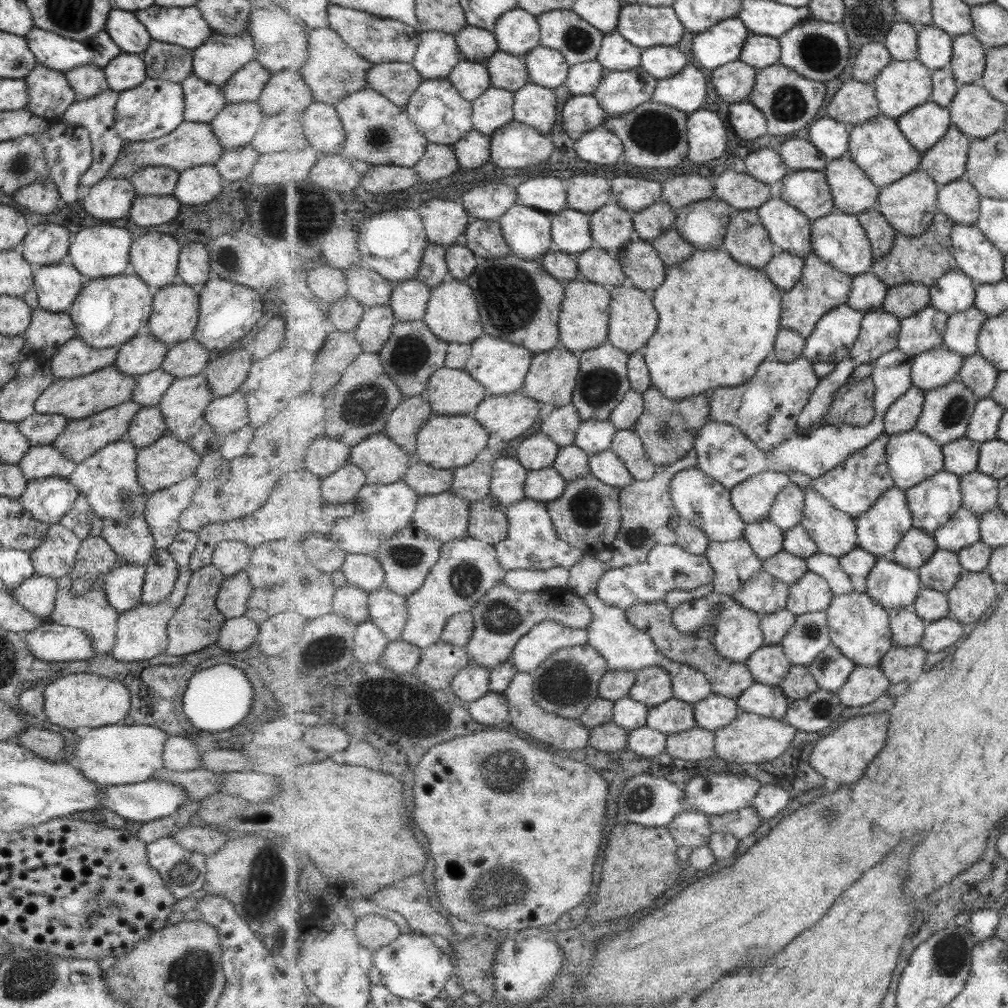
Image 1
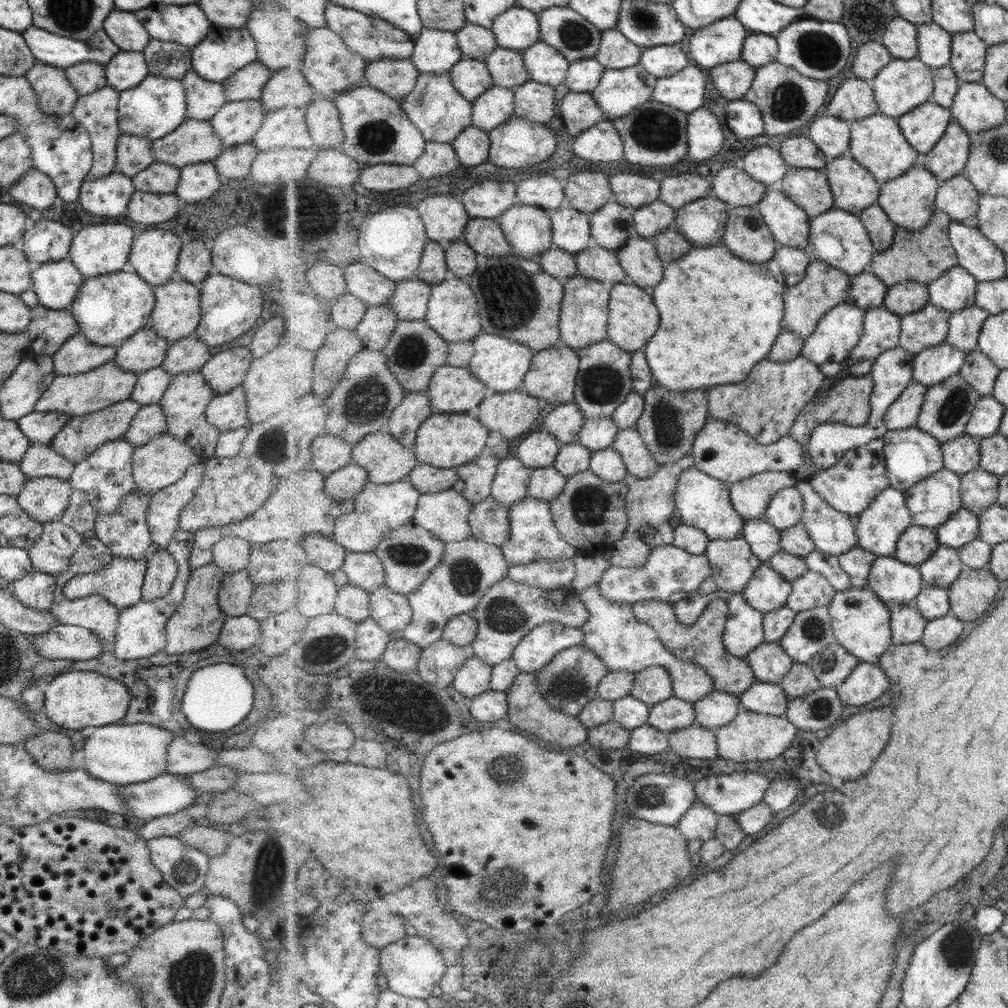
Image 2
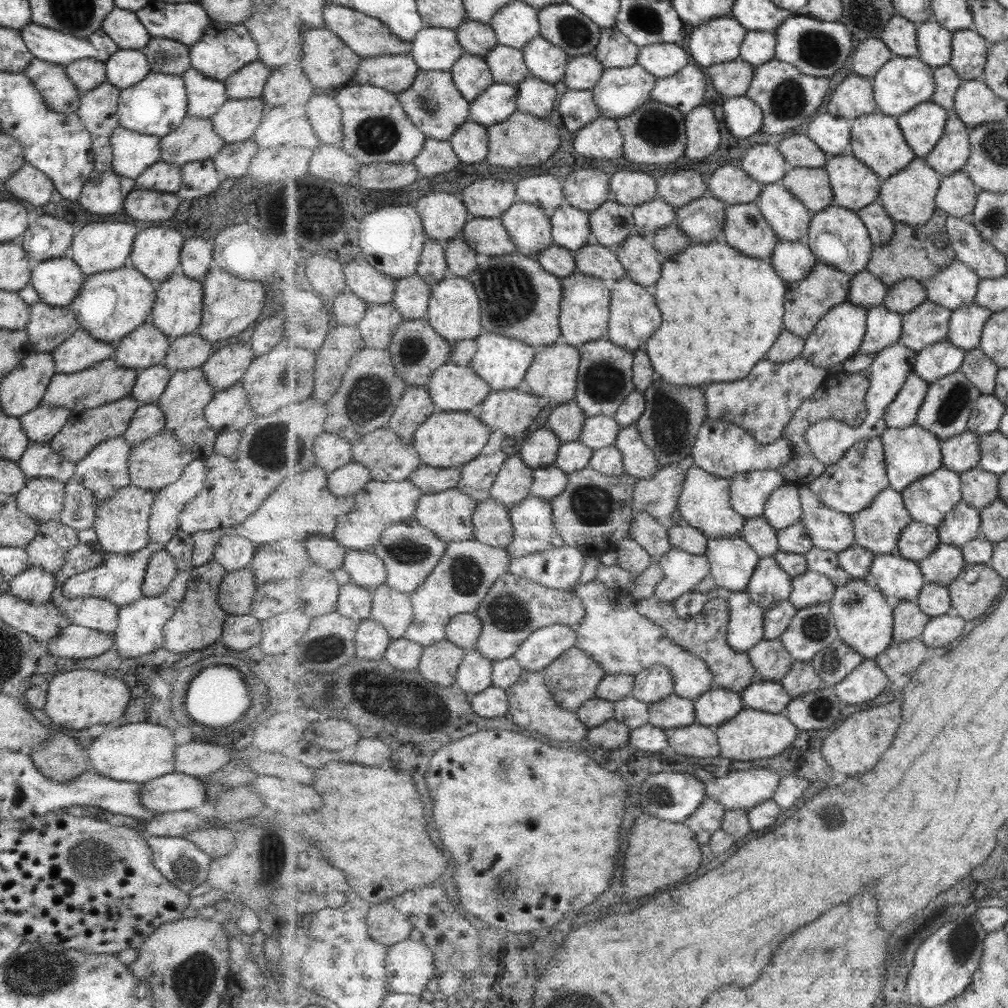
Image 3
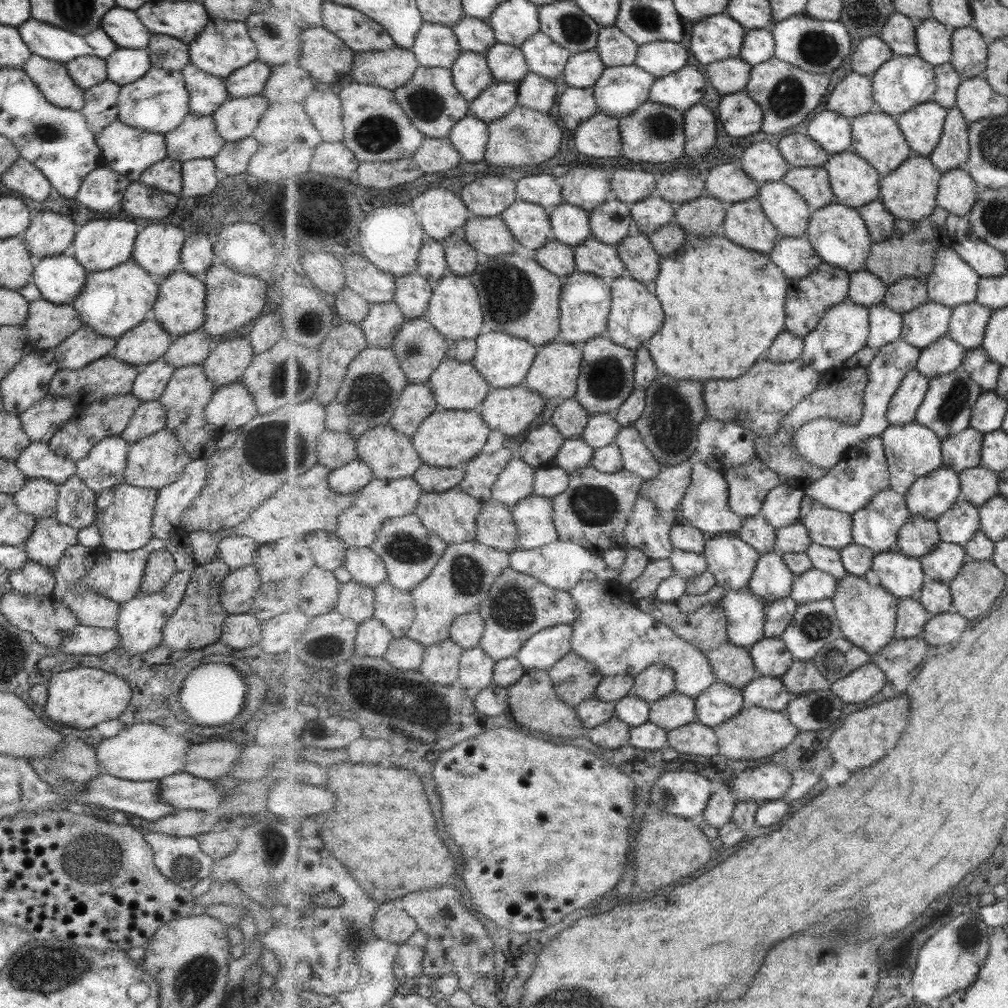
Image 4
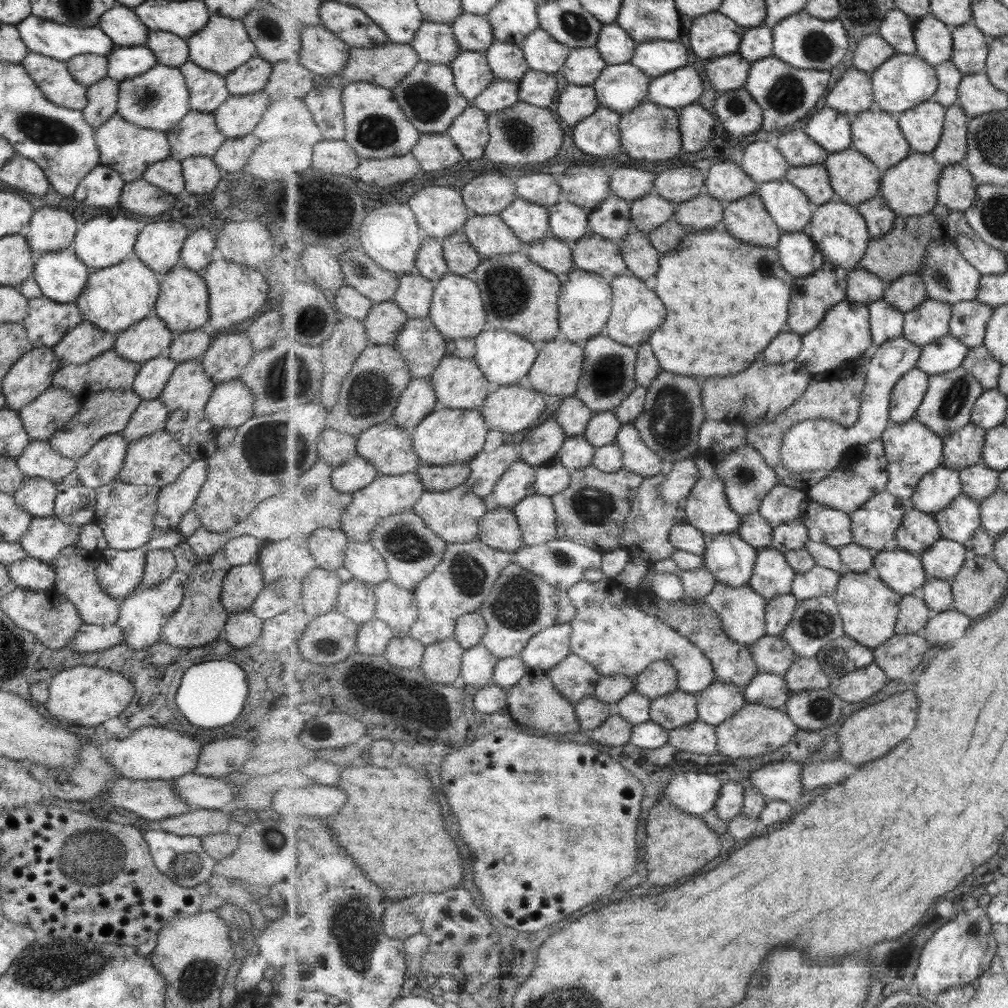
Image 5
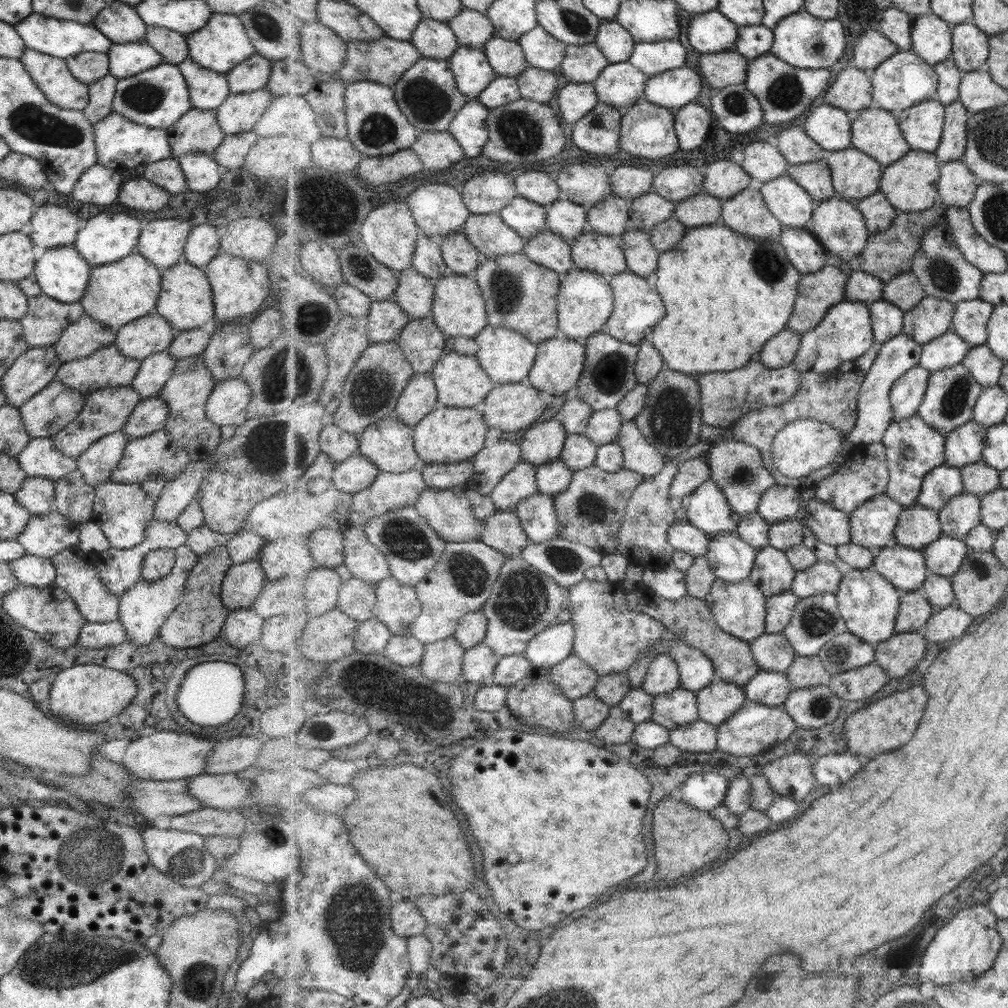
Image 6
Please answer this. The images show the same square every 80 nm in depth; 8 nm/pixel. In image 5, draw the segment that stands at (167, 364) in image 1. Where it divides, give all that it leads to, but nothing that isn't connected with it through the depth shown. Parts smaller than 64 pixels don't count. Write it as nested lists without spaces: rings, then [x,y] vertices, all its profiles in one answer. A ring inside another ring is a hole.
[[[201,328],[191,332],[174,334],[171,344],[164,351],[164,354],[176,364],[198,359],[209,348],[212,341],[213,335],[204,333]]]

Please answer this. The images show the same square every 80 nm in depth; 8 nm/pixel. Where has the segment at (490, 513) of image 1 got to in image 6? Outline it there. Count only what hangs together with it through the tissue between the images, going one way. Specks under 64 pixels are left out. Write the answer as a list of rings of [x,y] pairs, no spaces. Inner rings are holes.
[[[499,510],[497,514],[489,516],[479,540],[504,552],[507,557],[523,556],[524,548],[531,544],[524,525],[514,511]]]

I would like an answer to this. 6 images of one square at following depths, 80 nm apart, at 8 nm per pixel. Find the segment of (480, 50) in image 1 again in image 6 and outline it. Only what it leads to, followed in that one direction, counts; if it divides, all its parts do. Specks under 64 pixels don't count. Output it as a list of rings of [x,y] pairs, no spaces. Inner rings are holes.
[[[464,8],[456,18],[447,23],[452,26],[460,44],[471,48],[484,49],[496,33],[486,13],[470,8]]]

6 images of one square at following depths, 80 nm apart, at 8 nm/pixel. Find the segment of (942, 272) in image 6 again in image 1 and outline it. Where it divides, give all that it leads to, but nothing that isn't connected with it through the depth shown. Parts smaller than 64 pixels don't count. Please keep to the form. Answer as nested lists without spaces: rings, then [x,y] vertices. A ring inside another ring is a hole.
[[[960,269],[948,272],[930,286],[931,304],[950,315],[968,311],[976,304],[977,285]]]

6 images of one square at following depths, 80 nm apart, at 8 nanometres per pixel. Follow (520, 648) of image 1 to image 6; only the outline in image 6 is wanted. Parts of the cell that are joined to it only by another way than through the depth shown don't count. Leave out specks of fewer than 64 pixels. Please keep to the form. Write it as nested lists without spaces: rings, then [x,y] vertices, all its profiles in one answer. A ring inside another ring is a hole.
[[[570,622],[546,628],[534,636],[524,655],[536,667],[553,667],[574,653],[576,629]]]

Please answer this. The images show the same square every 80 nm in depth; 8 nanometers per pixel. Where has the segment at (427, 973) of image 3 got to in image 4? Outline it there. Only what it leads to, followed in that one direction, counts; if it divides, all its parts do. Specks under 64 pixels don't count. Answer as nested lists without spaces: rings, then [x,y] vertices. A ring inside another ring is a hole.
[[[405,942],[399,947],[396,956],[394,969],[396,977],[399,979],[400,986],[404,992],[415,992],[415,978],[424,974],[422,967],[425,958],[424,948],[410,945]]]

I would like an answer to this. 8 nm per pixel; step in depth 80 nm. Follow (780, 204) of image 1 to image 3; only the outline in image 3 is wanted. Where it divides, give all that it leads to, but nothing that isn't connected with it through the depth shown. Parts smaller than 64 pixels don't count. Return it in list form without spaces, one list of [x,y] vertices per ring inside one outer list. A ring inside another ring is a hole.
[[[783,184],[763,186],[756,203],[779,241],[800,242],[807,239],[814,213]]]

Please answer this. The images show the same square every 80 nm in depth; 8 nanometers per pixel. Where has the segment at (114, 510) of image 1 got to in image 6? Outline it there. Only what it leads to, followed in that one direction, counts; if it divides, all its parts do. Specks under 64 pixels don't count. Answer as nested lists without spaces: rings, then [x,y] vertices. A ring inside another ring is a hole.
[[[121,431],[99,438],[76,458],[76,469],[84,483],[92,487],[110,480],[111,471],[119,464],[129,439]]]

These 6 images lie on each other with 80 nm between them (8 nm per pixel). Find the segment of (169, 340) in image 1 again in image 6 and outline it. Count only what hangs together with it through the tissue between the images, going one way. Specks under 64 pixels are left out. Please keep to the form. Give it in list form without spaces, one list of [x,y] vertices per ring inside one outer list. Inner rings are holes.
[[[187,261],[177,262],[161,271],[160,287],[155,301],[156,313],[168,322],[175,333],[197,329],[207,320],[214,318],[212,294],[203,269],[195,268]]]

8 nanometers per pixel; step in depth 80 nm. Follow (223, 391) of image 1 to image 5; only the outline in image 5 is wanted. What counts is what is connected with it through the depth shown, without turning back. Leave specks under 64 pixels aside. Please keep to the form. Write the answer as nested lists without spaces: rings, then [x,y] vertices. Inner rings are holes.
[[[246,332],[213,335],[211,347],[201,356],[202,370],[215,384],[238,379],[255,351]]]

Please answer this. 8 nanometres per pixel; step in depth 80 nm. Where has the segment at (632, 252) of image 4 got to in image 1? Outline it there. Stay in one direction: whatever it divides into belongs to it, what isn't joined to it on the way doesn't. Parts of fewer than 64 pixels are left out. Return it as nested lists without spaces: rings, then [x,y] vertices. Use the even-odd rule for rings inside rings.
[[[638,239],[630,241],[627,248],[624,248],[623,256],[618,256],[624,267],[625,274],[634,280],[634,286],[648,293],[658,289],[668,276],[668,269],[661,260],[660,253],[648,241]]]

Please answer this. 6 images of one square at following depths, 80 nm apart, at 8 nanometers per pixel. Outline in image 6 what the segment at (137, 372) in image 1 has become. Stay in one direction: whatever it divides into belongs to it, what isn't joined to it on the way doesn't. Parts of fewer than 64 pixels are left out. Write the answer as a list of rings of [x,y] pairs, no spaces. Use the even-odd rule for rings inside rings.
[[[156,312],[124,324],[115,332],[113,344],[125,357],[141,361],[150,354],[166,351],[175,331]]]

